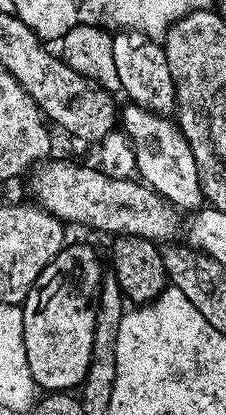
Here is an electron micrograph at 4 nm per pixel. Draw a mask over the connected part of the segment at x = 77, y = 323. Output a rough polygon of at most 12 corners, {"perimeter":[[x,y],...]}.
{"perimeter":[[67,243],[20,307],[35,385],[85,382],[104,264]]}

